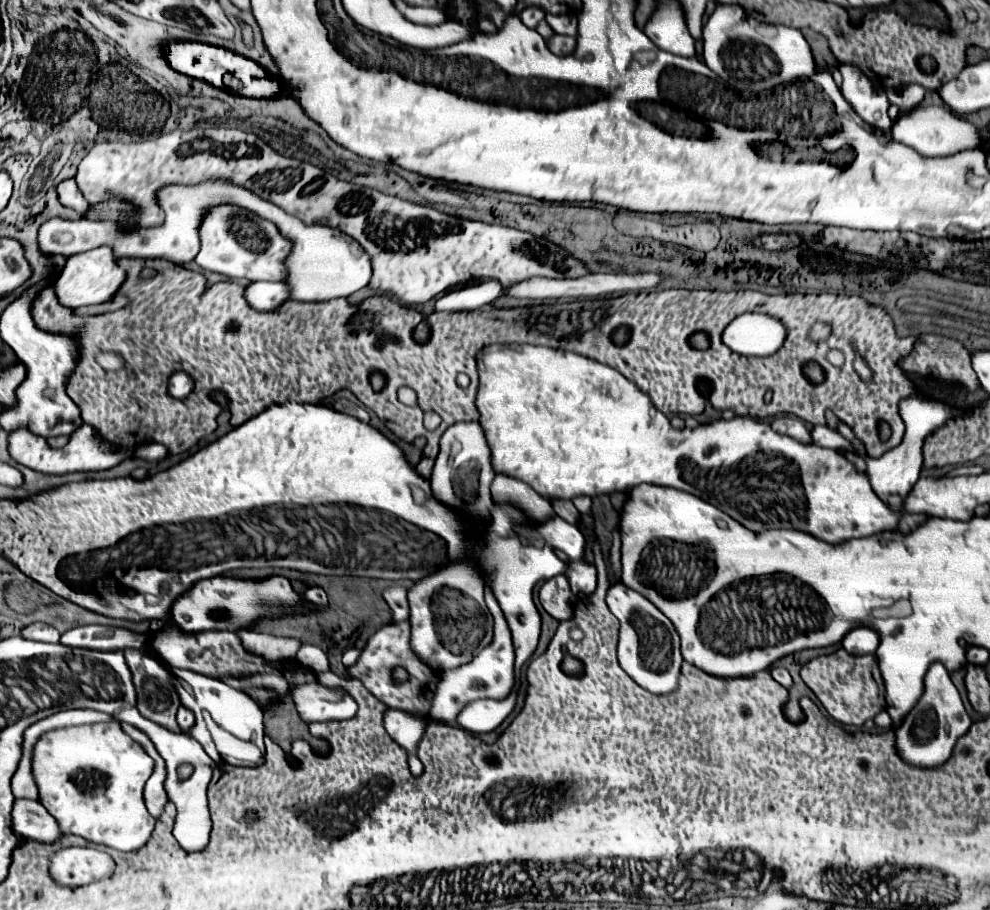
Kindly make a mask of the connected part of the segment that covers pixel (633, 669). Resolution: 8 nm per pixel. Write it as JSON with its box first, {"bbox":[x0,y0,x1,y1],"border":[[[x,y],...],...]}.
{"bbox":[605,584,683,694],"border":[[[611,584],[605,596],[607,608],[621,622],[619,630],[619,666],[647,692],[669,694],[679,686],[683,656],[679,652],[679,634],[671,620],[661,614],[645,596],[627,588],[625,584]]]}

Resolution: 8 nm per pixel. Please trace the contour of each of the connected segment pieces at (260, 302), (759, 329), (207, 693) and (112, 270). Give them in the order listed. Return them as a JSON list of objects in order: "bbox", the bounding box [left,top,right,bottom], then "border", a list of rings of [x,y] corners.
[{"bbox":[245,282,291,312],"border":[[[251,282],[245,288],[245,298],[255,310],[271,312],[291,300],[291,292],[283,282]]]},{"bbox":[723,312,787,356],"border":[[[747,312],[737,316],[723,332],[723,342],[743,356],[771,356],[787,338],[787,328],[769,314]]]},{"bbox":[173,670,263,748],"border":[[[173,670],[173,674],[177,680],[187,684],[187,686],[177,686],[177,690],[179,690],[181,704],[187,706],[189,710],[193,710],[195,716],[201,714],[203,710],[207,710],[221,728],[225,728],[227,732],[231,732],[233,736],[237,736],[241,740],[251,740],[251,742],[259,744],[259,748],[263,748],[263,712],[251,696],[227,686],[225,682],[221,682],[217,678],[207,678],[203,674],[191,672],[191,670]]]},{"bbox":[54,246,127,309],"border":[[[99,246],[89,252],[71,256],[57,278],[54,290],[58,301],[63,306],[74,309],[83,305],[98,305],[113,300],[113,296],[119,292],[125,280],[127,280],[127,274],[117,266],[117,256],[113,254],[113,250],[109,246]]]}]

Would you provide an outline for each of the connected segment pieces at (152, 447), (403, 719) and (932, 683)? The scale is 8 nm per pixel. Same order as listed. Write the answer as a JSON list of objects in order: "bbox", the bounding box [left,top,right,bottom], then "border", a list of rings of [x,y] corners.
[{"bbox":[141,444,167,460],"border":[[[145,444],[141,448],[141,454],[145,460],[161,460],[167,456],[167,448],[163,448],[161,444]]]},{"bbox":[385,710,425,776],"border":[[[387,710],[385,712],[385,730],[389,732],[389,736],[395,742],[399,742],[403,748],[407,748],[410,771],[414,776],[420,776],[423,773],[423,765],[416,756],[416,750],[417,742],[425,730],[425,722],[403,710]]]},{"bbox":[893,664,971,768],"border":[[[933,664],[925,676],[925,692],[913,710],[903,718],[899,726],[893,726],[895,732],[895,750],[903,762],[915,768],[937,768],[943,766],[957,744],[957,740],[969,730],[971,718],[961,702],[957,688],[953,686],[949,672],[943,664]]]}]

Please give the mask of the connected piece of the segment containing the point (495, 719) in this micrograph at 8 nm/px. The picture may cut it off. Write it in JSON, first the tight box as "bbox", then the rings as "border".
{"bbox":[457,690,515,734],"border":[[[515,690],[503,700],[473,700],[457,714],[457,724],[475,734],[491,732],[513,712],[513,706]]]}

